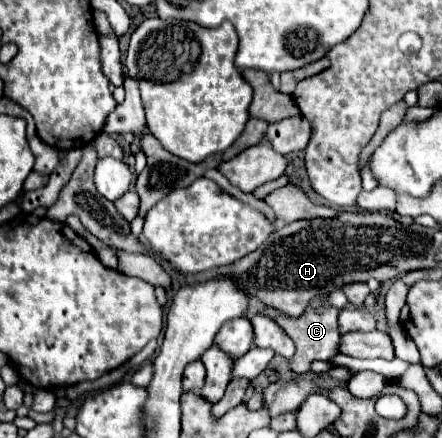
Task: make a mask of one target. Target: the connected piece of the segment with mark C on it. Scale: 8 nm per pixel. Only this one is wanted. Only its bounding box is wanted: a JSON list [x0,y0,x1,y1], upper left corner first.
[275,304,339,374]

